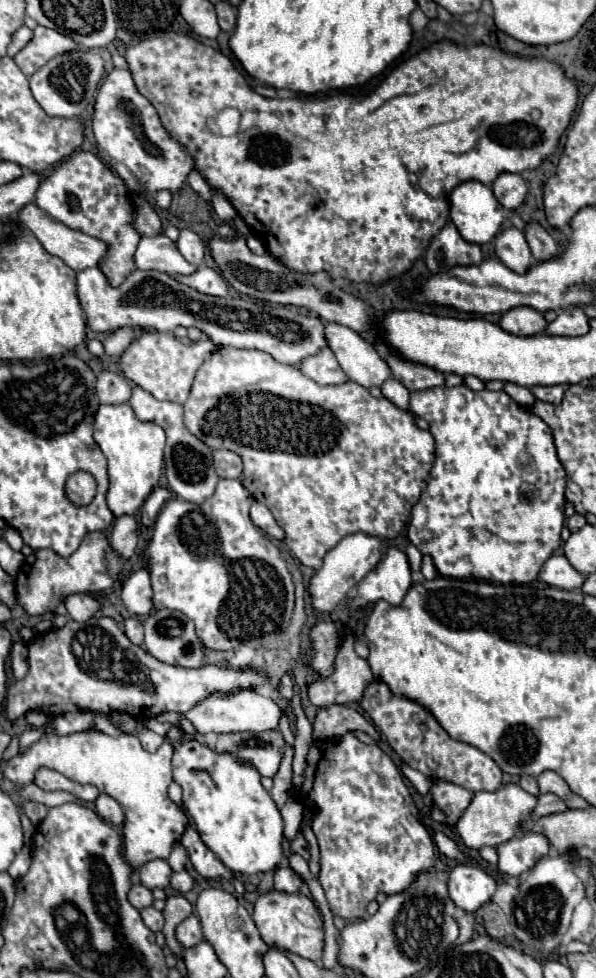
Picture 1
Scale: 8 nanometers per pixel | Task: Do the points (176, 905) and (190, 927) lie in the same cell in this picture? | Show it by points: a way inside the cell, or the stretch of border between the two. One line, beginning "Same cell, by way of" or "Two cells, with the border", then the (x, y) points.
Two cells, with the border (184, 949), (175, 936), (176, 929), (185, 918), (188, 918), (195, 912)

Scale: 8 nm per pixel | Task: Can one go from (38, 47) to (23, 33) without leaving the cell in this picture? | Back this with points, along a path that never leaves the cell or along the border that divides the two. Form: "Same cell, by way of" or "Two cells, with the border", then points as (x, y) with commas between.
Two cells, with the border (14, 57), (31, 41), (31, 38), (33, 37), (32, 29)

